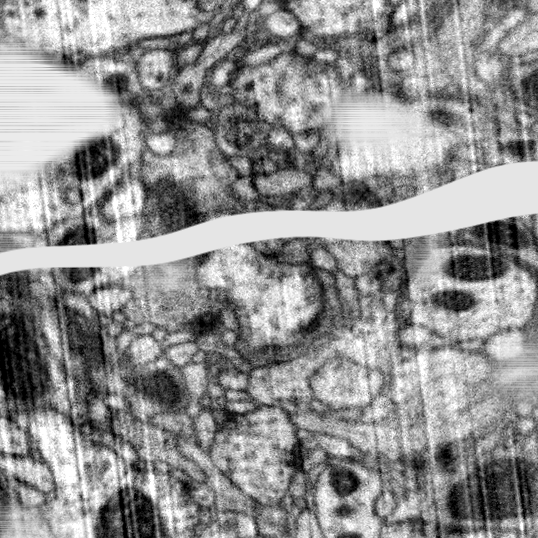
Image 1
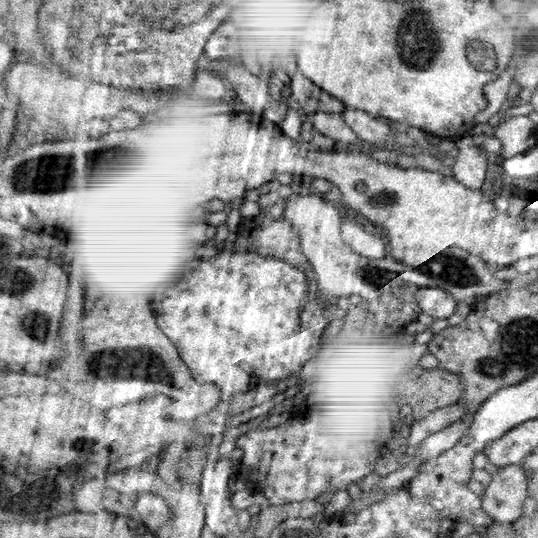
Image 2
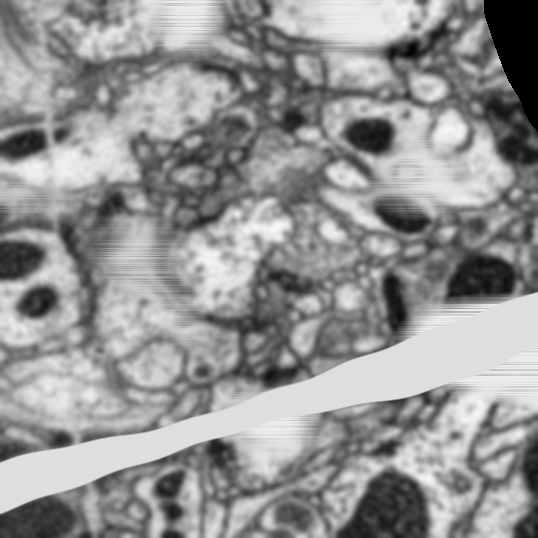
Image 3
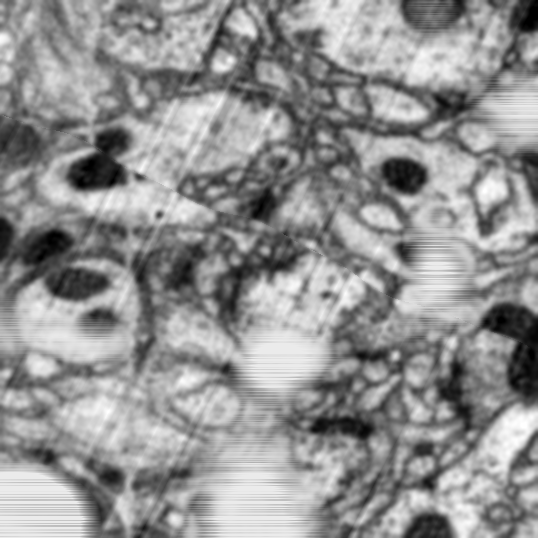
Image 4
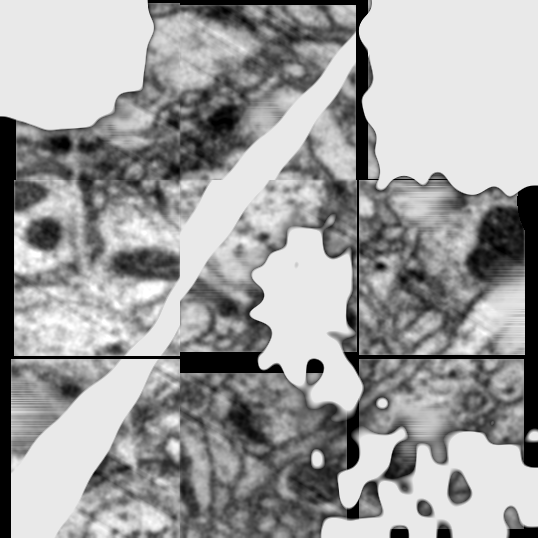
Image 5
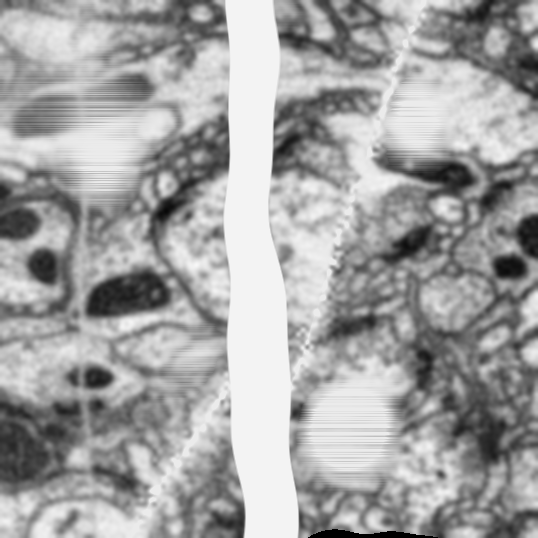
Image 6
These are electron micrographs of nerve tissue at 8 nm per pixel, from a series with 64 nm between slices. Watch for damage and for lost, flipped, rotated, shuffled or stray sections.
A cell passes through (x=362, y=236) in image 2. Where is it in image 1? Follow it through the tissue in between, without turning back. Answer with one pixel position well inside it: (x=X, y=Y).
(x=128, y=201)

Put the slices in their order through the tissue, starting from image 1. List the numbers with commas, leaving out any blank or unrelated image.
1, 3, 4, 5, 2, 6

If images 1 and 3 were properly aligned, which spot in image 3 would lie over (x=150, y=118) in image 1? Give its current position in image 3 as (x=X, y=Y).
(x=320, y=112)

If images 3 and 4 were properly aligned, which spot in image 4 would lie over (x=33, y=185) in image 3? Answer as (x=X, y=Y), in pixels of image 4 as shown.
(x=110, y=217)

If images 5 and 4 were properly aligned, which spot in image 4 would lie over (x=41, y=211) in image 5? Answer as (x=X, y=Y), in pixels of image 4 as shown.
(x=93, y=301)

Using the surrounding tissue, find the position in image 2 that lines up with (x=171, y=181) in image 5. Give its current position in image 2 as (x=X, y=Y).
(x=171, y=292)

